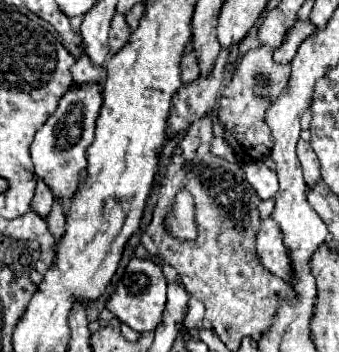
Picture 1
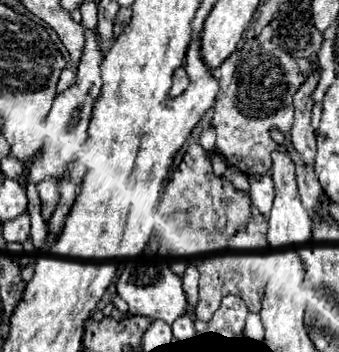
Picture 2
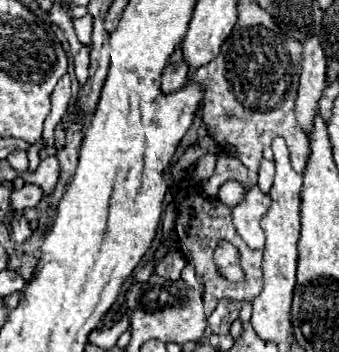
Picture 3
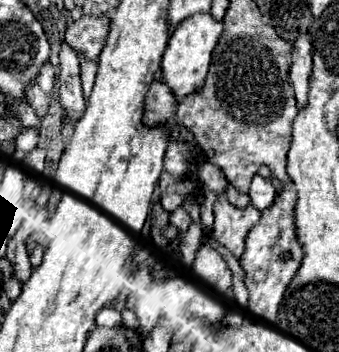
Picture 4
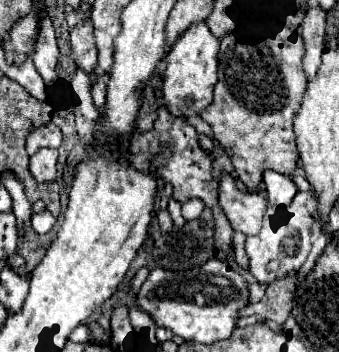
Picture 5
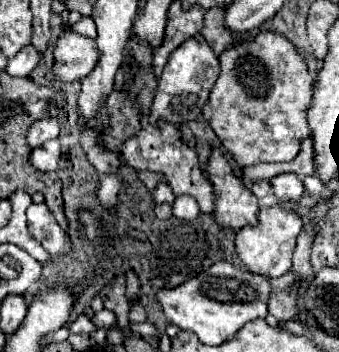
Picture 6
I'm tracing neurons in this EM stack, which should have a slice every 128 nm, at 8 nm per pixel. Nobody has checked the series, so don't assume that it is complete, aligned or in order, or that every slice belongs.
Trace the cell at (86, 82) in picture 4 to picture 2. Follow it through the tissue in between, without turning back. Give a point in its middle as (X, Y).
(89, 12)

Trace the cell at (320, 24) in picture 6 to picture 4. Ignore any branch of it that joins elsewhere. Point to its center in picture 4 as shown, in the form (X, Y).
(302, 59)

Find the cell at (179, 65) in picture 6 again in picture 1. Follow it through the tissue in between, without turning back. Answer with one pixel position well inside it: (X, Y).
(246, 1)

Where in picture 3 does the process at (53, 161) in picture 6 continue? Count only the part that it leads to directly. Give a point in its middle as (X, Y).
(21, 199)

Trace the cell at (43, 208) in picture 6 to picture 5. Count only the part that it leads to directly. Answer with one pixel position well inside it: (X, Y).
(43, 222)

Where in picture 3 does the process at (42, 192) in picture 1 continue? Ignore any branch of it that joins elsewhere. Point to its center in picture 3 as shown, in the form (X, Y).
(47, 176)

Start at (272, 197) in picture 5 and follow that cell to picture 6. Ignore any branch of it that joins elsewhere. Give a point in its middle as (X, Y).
(288, 187)

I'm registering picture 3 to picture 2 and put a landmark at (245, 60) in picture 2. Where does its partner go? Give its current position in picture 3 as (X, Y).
(246, 45)

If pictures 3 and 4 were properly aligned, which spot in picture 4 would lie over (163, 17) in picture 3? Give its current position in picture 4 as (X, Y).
(157, 29)

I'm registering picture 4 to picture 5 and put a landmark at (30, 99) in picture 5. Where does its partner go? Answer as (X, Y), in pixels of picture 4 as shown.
(16, 113)

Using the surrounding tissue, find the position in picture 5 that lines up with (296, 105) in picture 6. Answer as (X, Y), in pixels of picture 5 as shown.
(296, 105)

